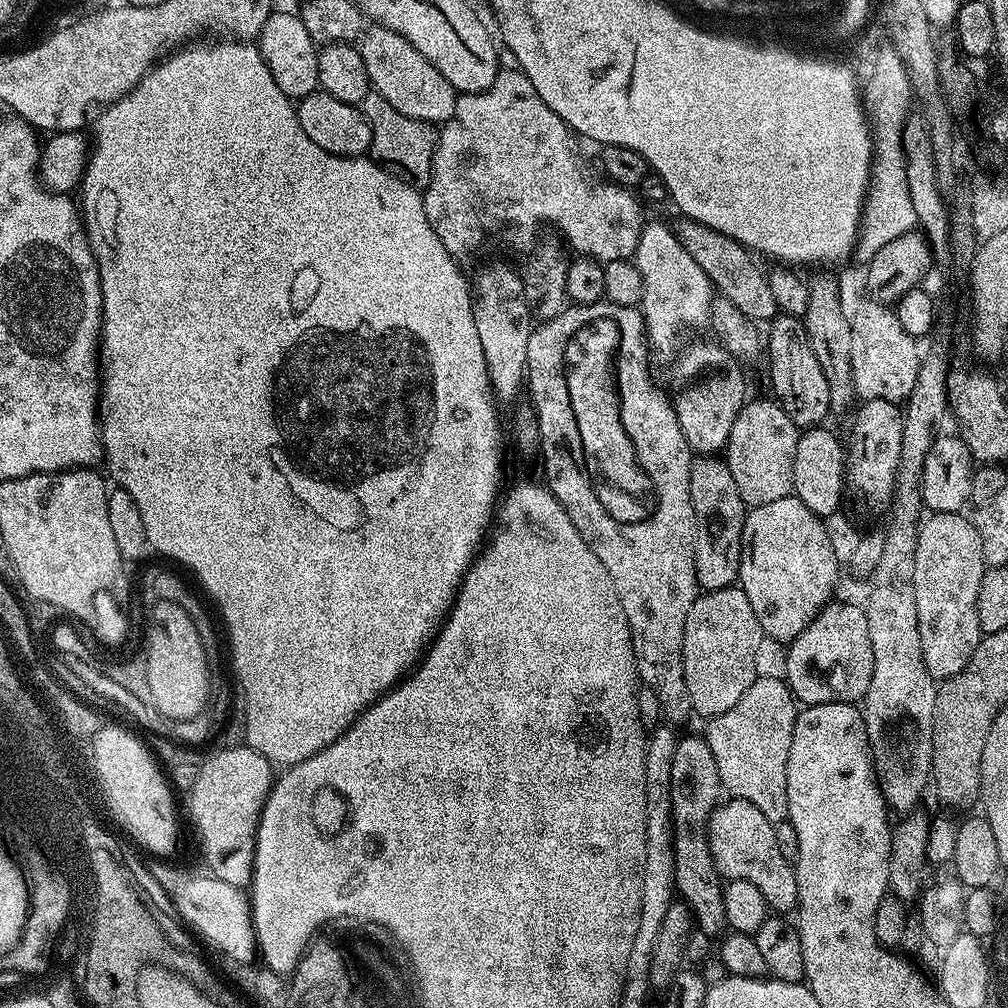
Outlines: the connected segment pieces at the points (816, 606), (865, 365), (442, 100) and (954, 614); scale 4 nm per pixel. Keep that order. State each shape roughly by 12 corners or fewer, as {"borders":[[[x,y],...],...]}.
{"borders":[[[791,494],[753,507],[739,587],[791,642],[833,599],[825,521]],[[895,311],[850,312],[857,397],[907,401],[922,354]],[[372,26],[358,47],[371,91],[443,125],[456,89],[402,34]],[[960,512],[919,525],[922,658],[937,682],[982,633],[982,538]]]}

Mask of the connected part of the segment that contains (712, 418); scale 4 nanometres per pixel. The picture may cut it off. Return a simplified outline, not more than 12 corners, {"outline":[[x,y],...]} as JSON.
{"outline":[[722,343],[676,362],[678,426],[701,456],[728,447],[744,372]]}

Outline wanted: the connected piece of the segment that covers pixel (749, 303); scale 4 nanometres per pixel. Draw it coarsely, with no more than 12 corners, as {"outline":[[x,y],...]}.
{"outline":[[681,221],[717,293],[755,322],[779,313],[769,277],[736,239]]}

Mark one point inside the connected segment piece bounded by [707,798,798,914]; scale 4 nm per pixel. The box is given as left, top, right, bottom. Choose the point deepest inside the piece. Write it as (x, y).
(744, 845)

